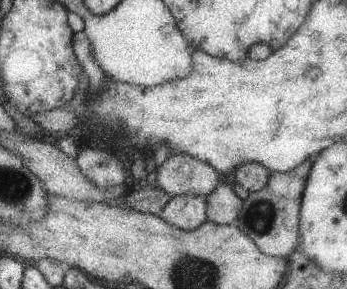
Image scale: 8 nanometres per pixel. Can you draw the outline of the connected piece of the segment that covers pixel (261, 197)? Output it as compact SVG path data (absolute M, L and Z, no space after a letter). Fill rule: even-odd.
M308 157L305 163L285 173L272 171L267 187L261 191L250 192L244 200L236 225L253 238L265 255L289 259L299 247L300 211L314 160L314 157Z

